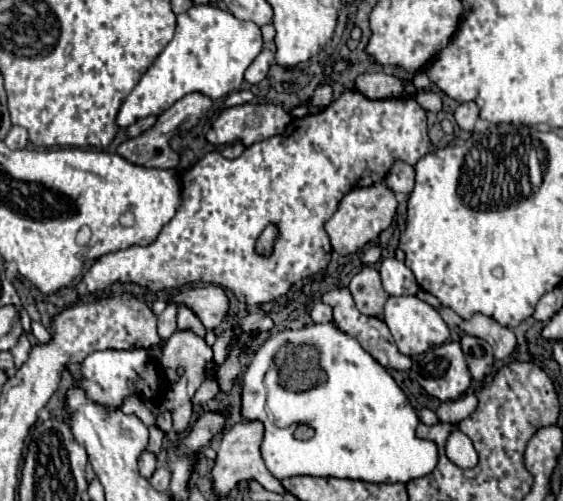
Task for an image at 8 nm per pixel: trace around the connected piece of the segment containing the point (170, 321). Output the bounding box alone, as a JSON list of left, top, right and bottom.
[158,303,178,339]

